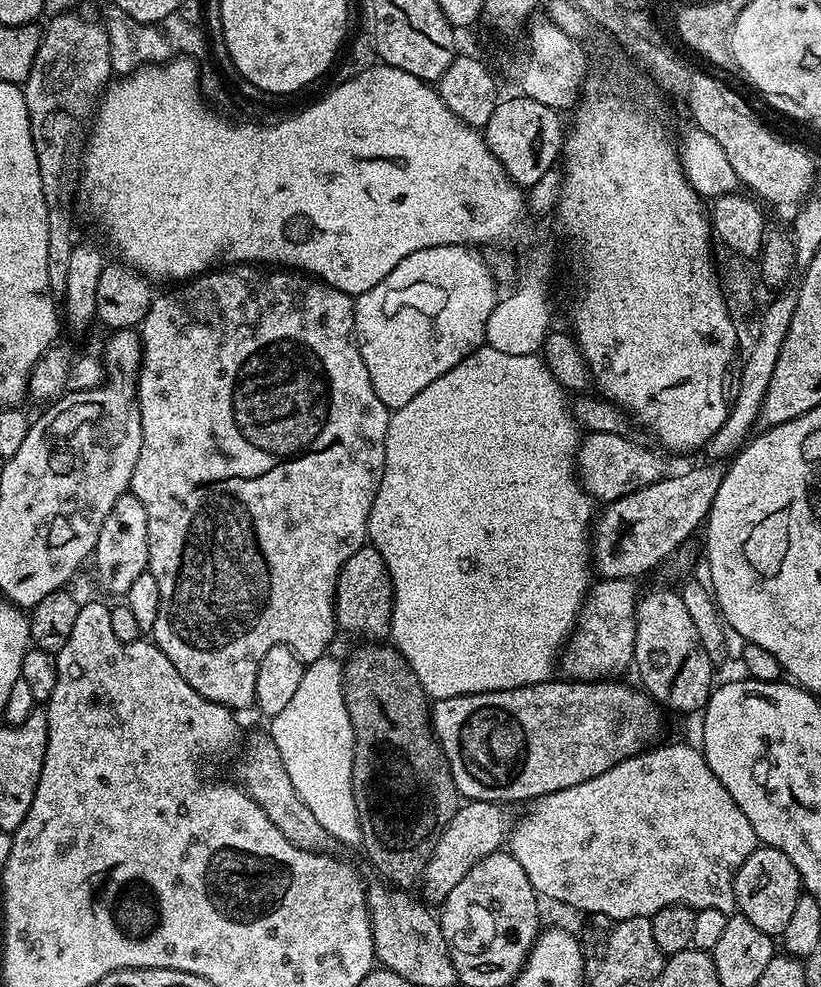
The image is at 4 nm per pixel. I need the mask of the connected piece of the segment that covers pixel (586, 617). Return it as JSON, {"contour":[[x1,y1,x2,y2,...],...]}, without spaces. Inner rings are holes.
{"contour":[[601,579,599,583,580,607,575,629,558,660,559,667,564,667,569,677,585,681,611,677,611,672,620,672,627,664,629,667,633,663,637,581]]}

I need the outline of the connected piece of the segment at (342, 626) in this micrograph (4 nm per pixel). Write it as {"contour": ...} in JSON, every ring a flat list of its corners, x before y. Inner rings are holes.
{"contour":[[374,547,360,548,342,566,336,579,336,626,341,633,353,632,364,638,384,638,389,635,392,626,392,575,388,573,382,554]]}

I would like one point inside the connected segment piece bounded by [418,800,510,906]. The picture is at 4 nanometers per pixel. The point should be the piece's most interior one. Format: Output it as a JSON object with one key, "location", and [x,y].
{"location":[482,827]}

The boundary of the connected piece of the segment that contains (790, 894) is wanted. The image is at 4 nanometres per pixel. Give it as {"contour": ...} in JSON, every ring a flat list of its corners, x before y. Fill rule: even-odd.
{"contour":[[757,846,750,858,742,862,734,882,734,890,739,915,754,922,754,926,758,926,758,930,762,930,766,935,780,938,783,937,790,917,794,915,794,906,798,906,802,885,794,862,790,862,790,858,782,854,782,850]]}

